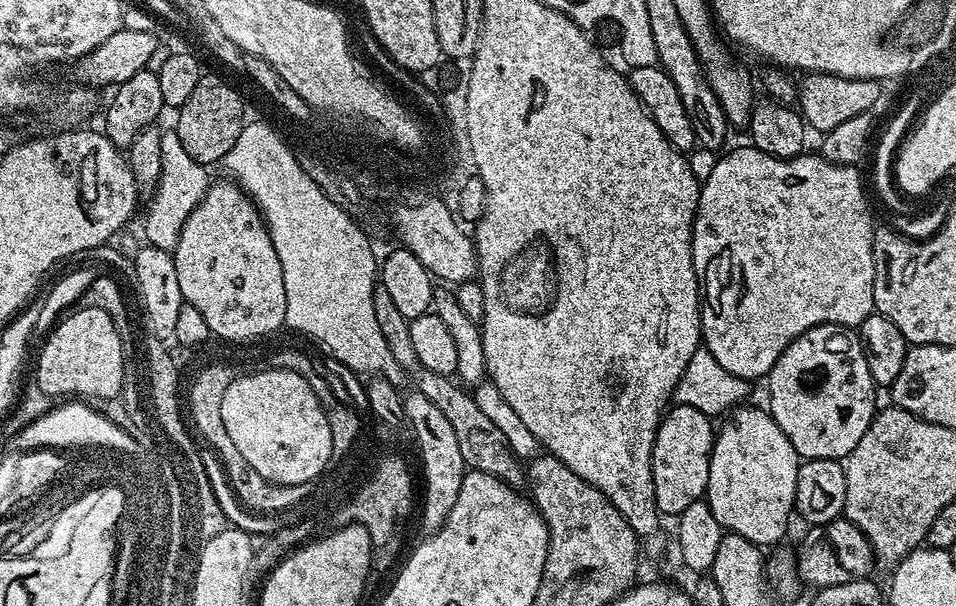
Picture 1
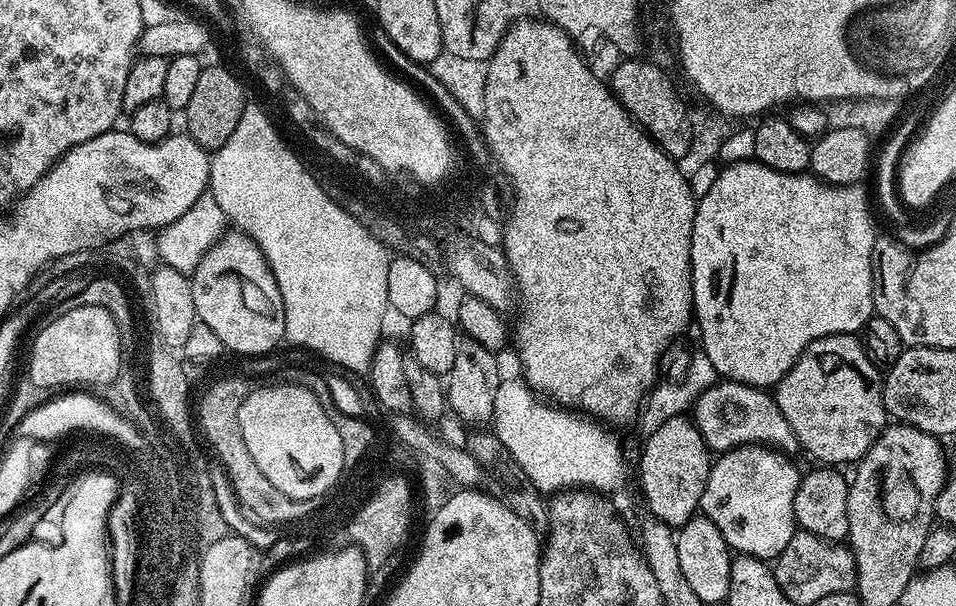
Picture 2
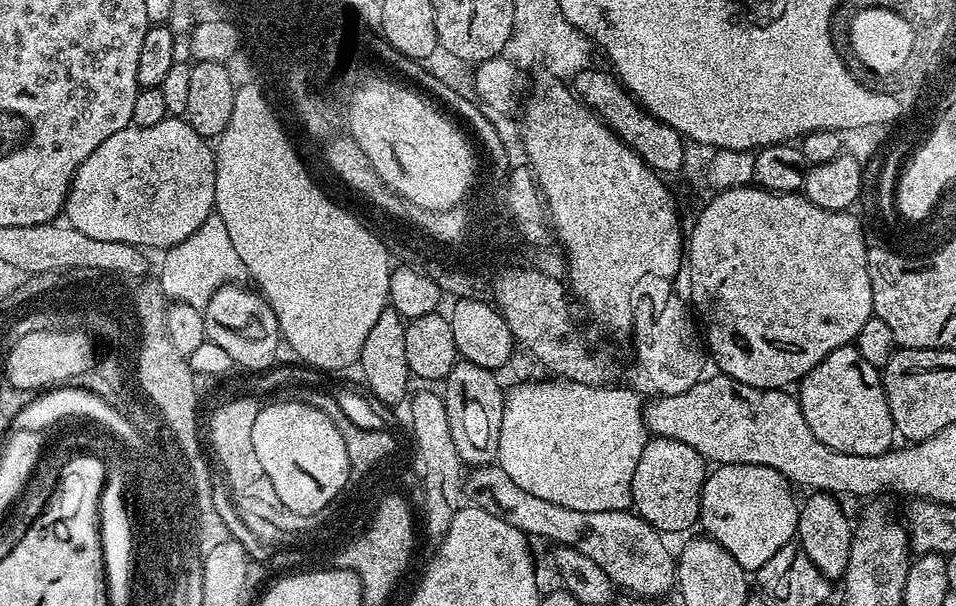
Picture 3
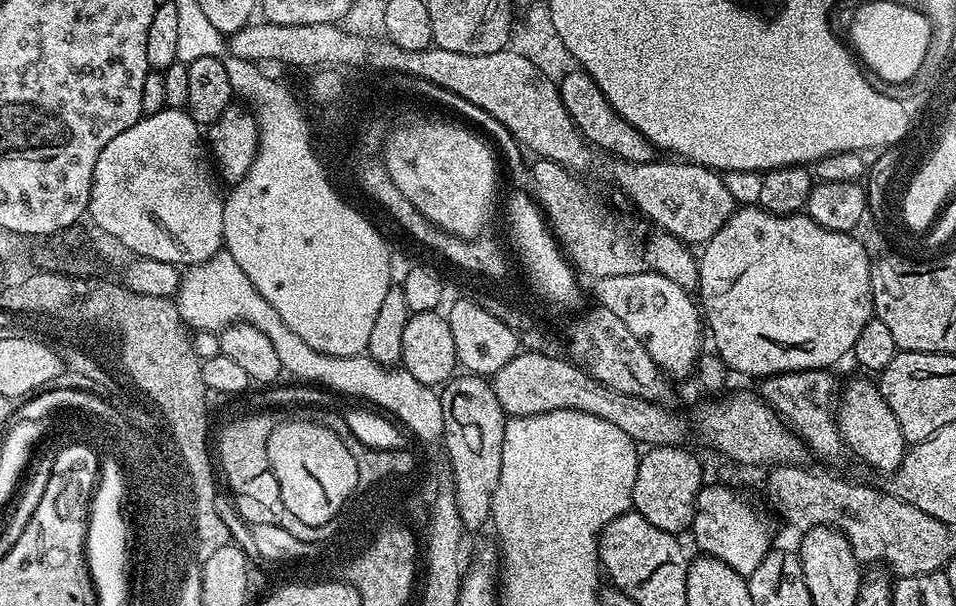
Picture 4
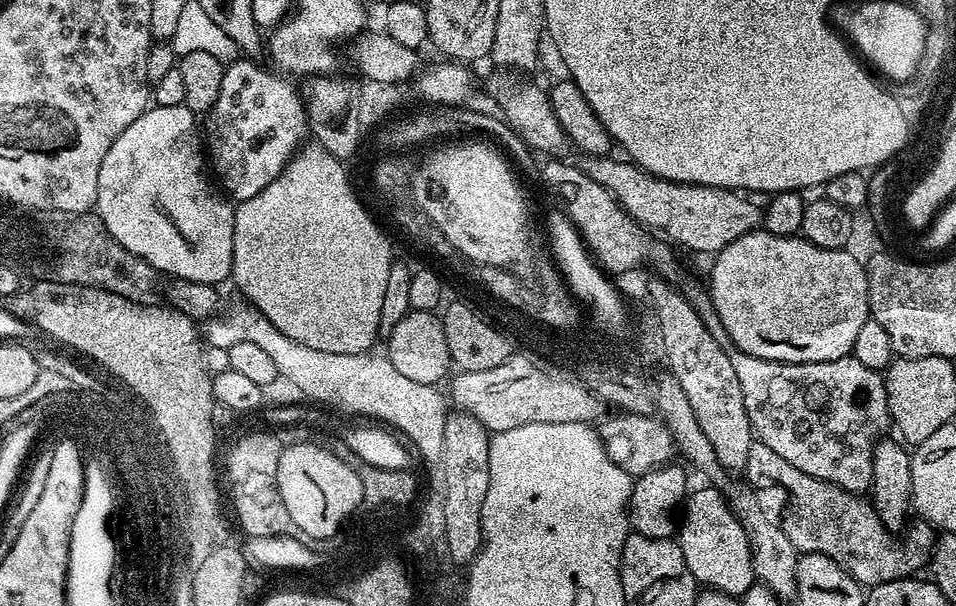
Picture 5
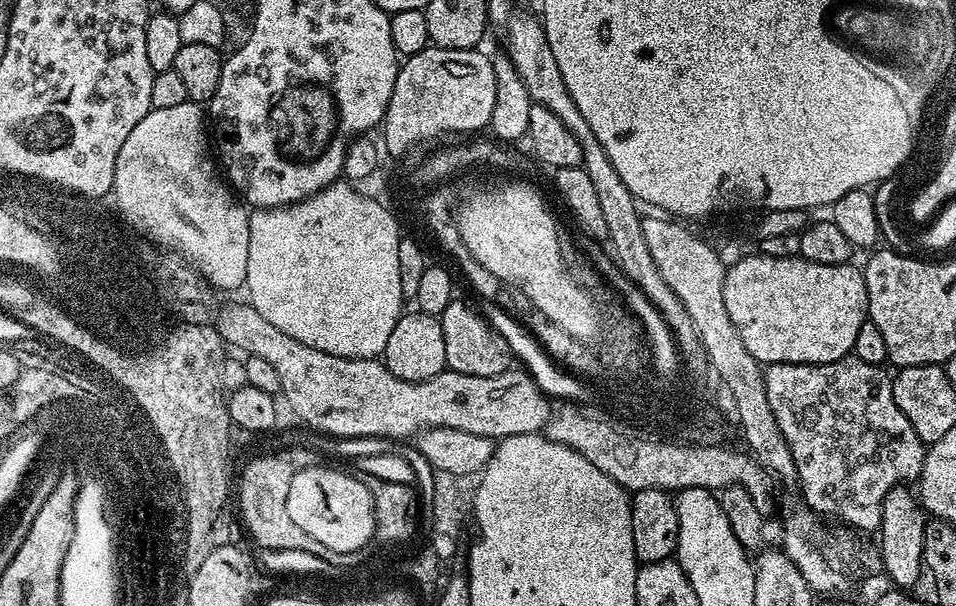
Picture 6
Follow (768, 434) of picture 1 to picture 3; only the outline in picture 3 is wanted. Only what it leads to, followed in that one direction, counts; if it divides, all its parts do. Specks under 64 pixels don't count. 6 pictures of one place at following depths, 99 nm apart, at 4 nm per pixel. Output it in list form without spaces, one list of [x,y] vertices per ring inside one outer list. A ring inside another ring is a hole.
[[[722,464],[713,467],[711,471],[707,473],[704,489],[700,495],[699,523],[701,525],[704,524],[703,531],[711,536],[713,540],[717,540],[717,542],[721,544],[744,569],[752,570],[752,568],[760,568],[763,564],[770,563],[771,560],[791,542],[791,540],[793,543],[794,537],[797,535],[796,524],[800,521],[800,513],[798,511],[798,500],[795,500],[795,498],[792,497],[792,491],[794,491],[794,488],[790,481],[788,481],[782,473],[778,470],[774,470],[770,466],[758,466],[757,464]]]

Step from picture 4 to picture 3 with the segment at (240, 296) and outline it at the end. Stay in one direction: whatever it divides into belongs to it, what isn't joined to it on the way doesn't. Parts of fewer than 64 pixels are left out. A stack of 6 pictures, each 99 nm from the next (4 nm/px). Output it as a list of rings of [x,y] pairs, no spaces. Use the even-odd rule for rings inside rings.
[[[218,215],[208,216],[206,222],[182,243],[163,253],[158,286],[165,297],[177,303],[203,308],[210,297],[226,283],[241,283],[247,279],[247,268],[234,250],[234,242],[227,233],[226,224]]]

